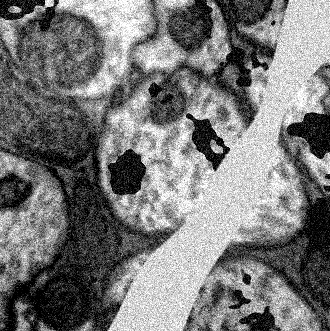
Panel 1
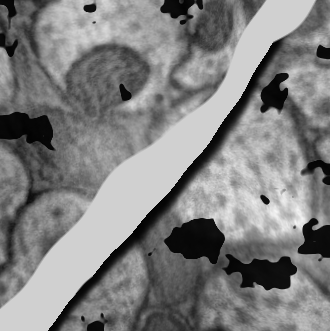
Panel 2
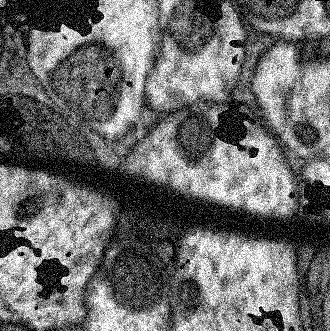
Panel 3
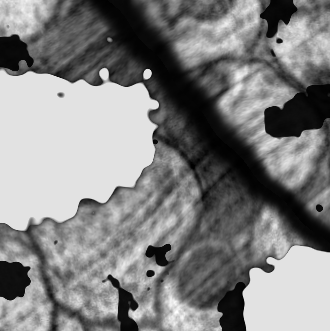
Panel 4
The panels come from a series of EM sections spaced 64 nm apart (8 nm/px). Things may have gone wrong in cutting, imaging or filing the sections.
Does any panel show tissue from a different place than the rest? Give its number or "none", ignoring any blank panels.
none

